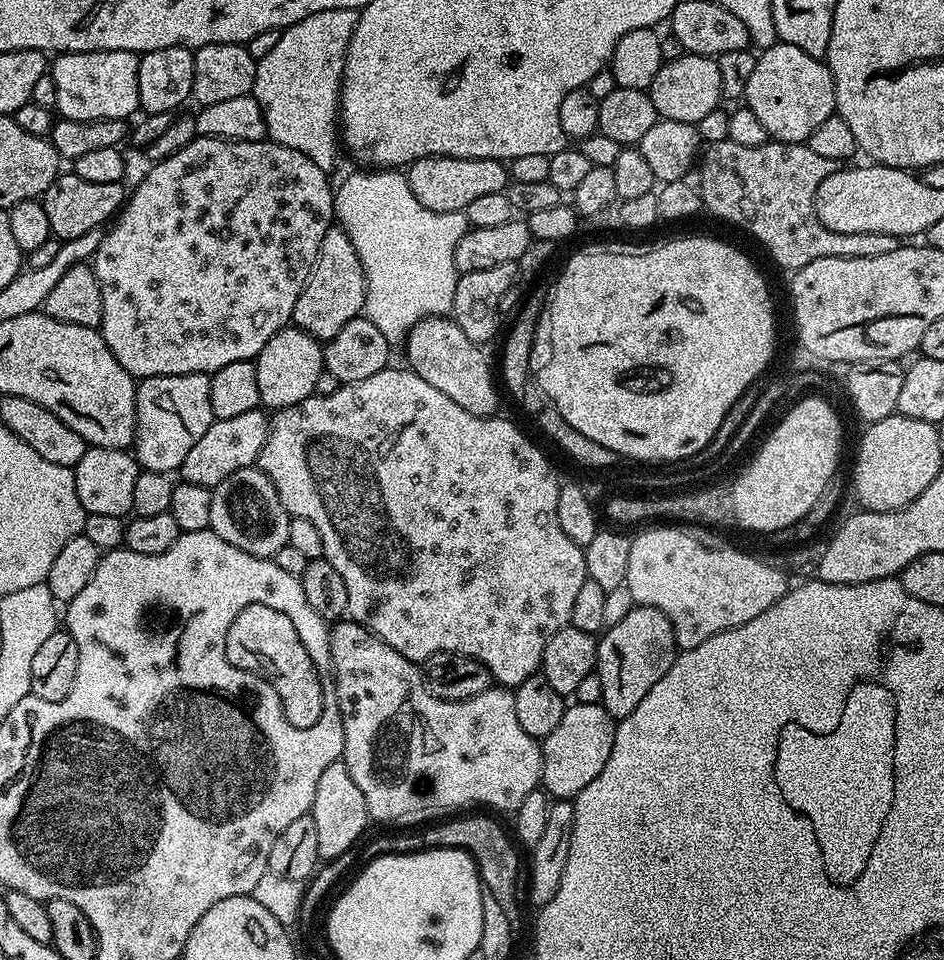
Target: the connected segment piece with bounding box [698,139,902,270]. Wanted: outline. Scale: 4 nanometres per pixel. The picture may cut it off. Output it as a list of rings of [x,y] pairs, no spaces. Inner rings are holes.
[[[726,139],[703,149],[698,160],[698,191],[707,211],[709,208],[714,215],[745,228],[772,255],[774,263],[789,270],[818,262],[818,258],[874,258],[901,247],[899,236],[838,234],[818,222],[814,210],[818,186],[837,167],[837,161],[814,154],[807,143],[738,146]]]

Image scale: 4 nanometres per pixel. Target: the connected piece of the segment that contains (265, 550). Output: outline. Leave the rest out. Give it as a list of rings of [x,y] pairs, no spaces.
[[[235,472],[212,489],[208,528],[216,532],[218,538],[230,542],[230,546],[246,550],[246,554],[271,558],[278,554],[278,550],[282,550],[282,546],[288,544],[290,517],[284,507],[273,499],[267,487],[260,488],[259,479],[256,481],[254,477],[244,475],[248,474]]]

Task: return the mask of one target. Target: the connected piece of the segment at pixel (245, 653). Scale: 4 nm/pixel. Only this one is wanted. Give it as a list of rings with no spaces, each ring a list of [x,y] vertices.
[[[261,604],[246,606],[246,610],[234,618],[226,634],[226,658],[238,670],[265,677],[268,683],[276,687],[281,704],[296,704],[298,715],[315,718],[324,712],[326,697],[320,689],[316,668],[312,665],[313,653],[308,651],[298,630],[294,630],[294,622],[290,622],[286,614]]]

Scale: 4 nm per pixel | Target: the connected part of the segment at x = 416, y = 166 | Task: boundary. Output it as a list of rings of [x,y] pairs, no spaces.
[[[431,156],[407,165],[408,185],[414,198],[435,212],[462,212],[478,197],[503,192],[510,183],[510,172],[499,160],[478,160]]]

